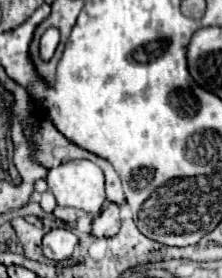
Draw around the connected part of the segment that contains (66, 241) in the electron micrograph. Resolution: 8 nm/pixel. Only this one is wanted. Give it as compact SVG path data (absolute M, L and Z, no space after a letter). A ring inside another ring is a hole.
M50 230L44 240L42 240L42 252L46 258L54 260L54 262L62 262L68 260L72 256L74 246L78 244L78 238L74 232L70 230Z

